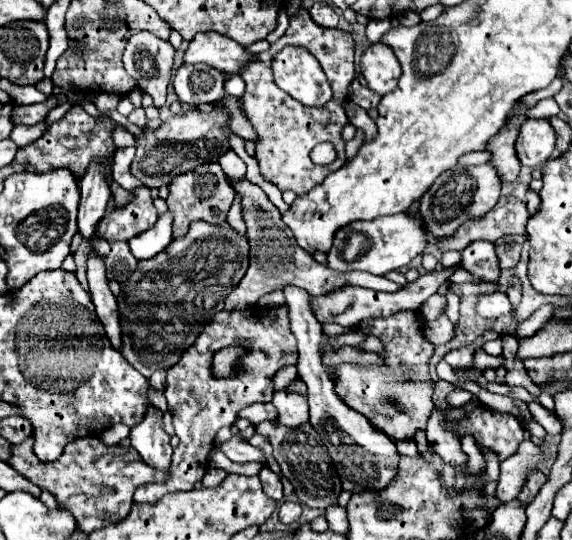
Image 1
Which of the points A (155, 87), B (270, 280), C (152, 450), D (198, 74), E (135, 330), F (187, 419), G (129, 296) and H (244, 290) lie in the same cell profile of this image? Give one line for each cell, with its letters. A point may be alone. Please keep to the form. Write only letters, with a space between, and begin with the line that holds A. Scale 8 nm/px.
A
B H
C
D
E G
F

